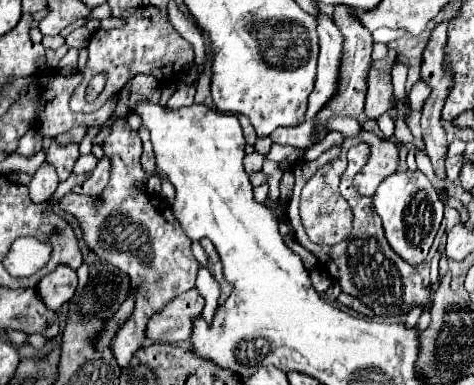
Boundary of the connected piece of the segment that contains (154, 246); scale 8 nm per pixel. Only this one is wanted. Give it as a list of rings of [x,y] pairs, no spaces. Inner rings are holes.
[[[116,118],[112,122],[112,132],[102,146],[106,158],[112,162],[110,182],[98,196],[102,204],[96,206],[96,198],[70,192],[60,200],[60,208],[78,220],[86,246],[100,260],[114,264],[130,278],[130,292],[134,292],[134,312],[110,344],[118,366],[124,368],[146,340],[144,332],[150,316],[178,294],[194,288],[198,262],[190,250],[192,240],[178,226],[170,204],[146,190],[150,174],[146,174],[140,164],[142,140],[138,132],[128,126],[126,118]]]

